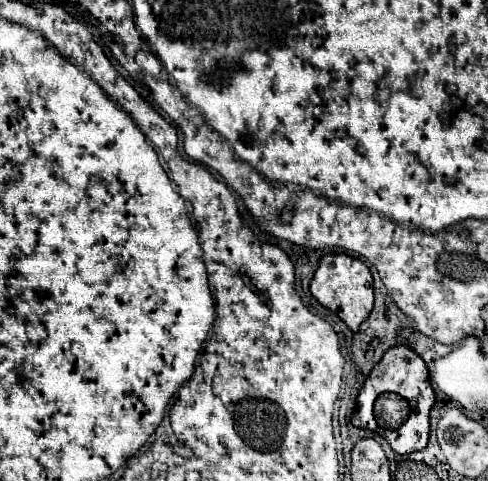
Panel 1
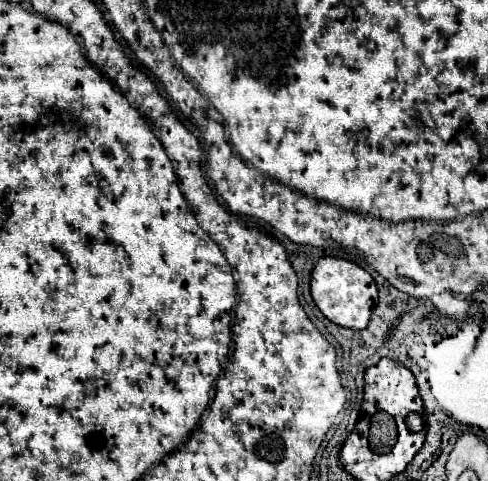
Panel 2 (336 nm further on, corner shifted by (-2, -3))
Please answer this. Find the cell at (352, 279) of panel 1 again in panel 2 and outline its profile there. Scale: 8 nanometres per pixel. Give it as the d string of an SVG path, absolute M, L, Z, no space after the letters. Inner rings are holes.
M324 256L318 260L310 278L310 292L314 304L330 322L352 330L364 330L368 326L372 306L374 306L372 298L378 298L374 278L364 268L360 268L354 262L332 258L332 256Z

